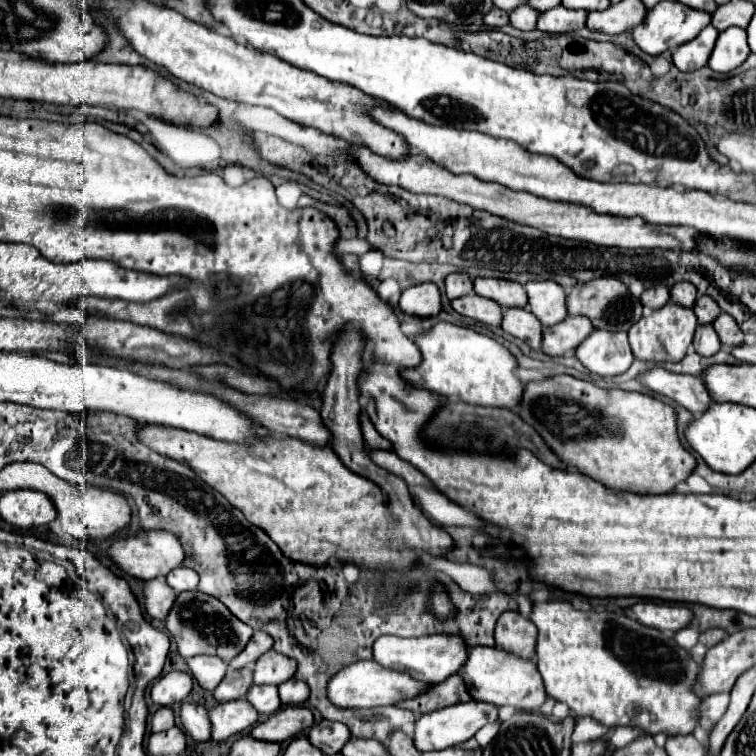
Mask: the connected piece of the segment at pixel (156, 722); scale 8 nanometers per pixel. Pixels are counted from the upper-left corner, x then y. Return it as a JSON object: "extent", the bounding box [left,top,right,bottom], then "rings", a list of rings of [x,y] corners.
{"extent":[152,707,174,731],"rings":[[[160,707],[154,715],[152,715],[152,731],[166,731],[174,725],[174,713],[168,707]]]}

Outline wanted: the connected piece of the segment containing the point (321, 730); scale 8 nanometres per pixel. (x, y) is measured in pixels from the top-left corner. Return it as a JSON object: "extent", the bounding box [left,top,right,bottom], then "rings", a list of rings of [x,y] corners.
{"extent":[308,719,350,755],"rings":[[[322,719],[320,723],[316,723],[310,729],[308,739],[324,755],[334,755],[334,753],[340,753],[340,749],[346,743],[346,739],[350,739],[350,731],[342,723],[330,723],[330,721]]]}

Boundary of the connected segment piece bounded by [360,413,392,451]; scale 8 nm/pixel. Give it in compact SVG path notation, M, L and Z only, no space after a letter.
M360 413L360 427L362 427L362 437L364 437L364 441L366 441L368 447L380 447L380 449L392 451L392 443L388 439L380 437L380 433L374 429L374 425L368 419L366 413Z

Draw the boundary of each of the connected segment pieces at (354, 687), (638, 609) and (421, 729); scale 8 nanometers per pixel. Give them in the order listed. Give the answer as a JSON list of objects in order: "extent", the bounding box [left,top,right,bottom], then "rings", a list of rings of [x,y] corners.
[{"extent":[326,661,428,707],"rings":[[[356,661],[352,665],[346,665],[340,669],[326,685],[326,695],[330,703],[336,707],[378,707],[378,705],[394,705],[400,699],[410,699],[418,693],[422,693],[428,685],[426,683],[414,683],[414,679],[408,679],[408,675],[402,675],[398,671],[390,671],[376,661]]]},{"extent":[632,603,692,631],"rings":[[[636,603],[632,605],[632,611],[636,613],[636,619],[646,625],[660,631],[680,631],[684,629],[692,615],[686,607],[670,607],[670,605],[658,605],[658,603]]]},{"extent":[414,701,498,751],"rings":[[[482,701],[456,703],[456,705],[448,705],[444,709],[424,713],[414,723],[414,745],[418,751],[440,751],[446,747],[462,745],[464,741],[474,737],[480,727],[484,727],[486,723],[494,723],[496,717],[498,717],[496,707],[490,703],[482,703]]]}]

